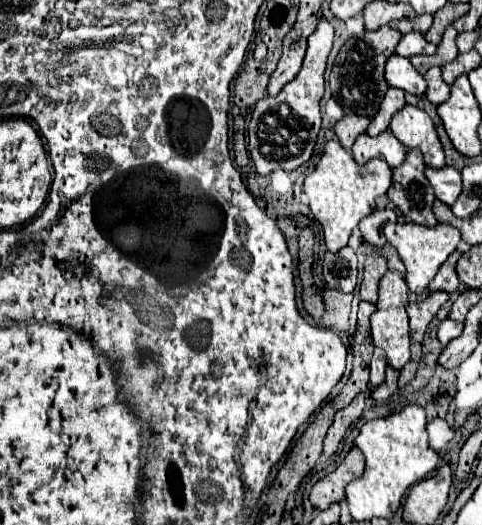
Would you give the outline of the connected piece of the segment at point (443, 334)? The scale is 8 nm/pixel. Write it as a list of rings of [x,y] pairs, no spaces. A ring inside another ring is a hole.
[[[444,319],[442,323],[440,323],[440,329],[438,329],[438,339],[440,339],[440,343],[442,345],[448,345],[454,337],[458,337],[460,333],[462,333],[462,329],[464,329],[464,323],[454,323],[452,319]]]

